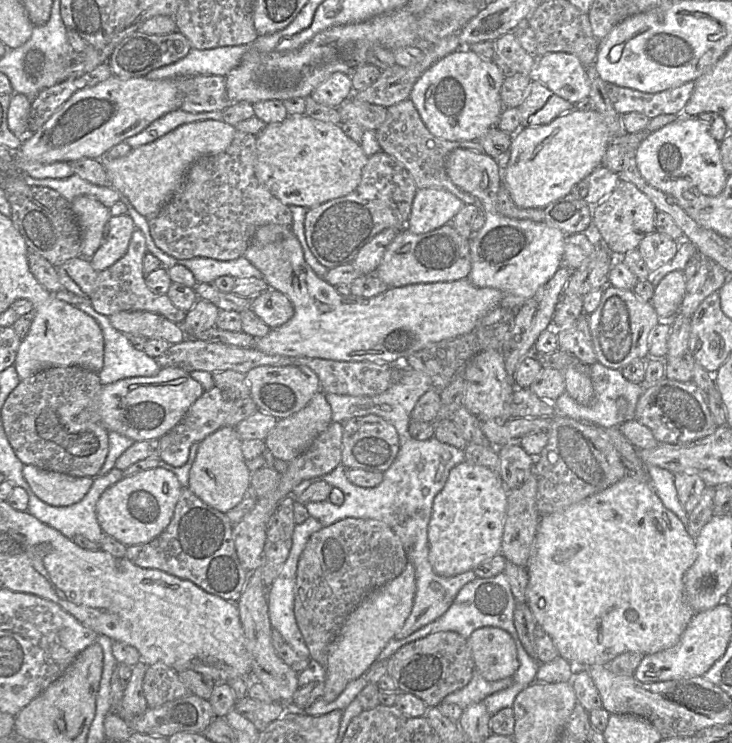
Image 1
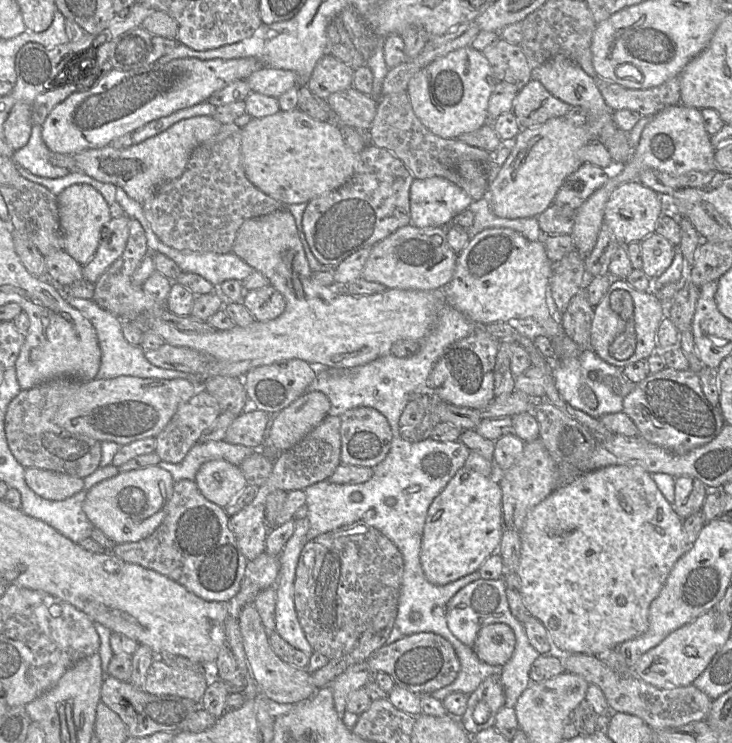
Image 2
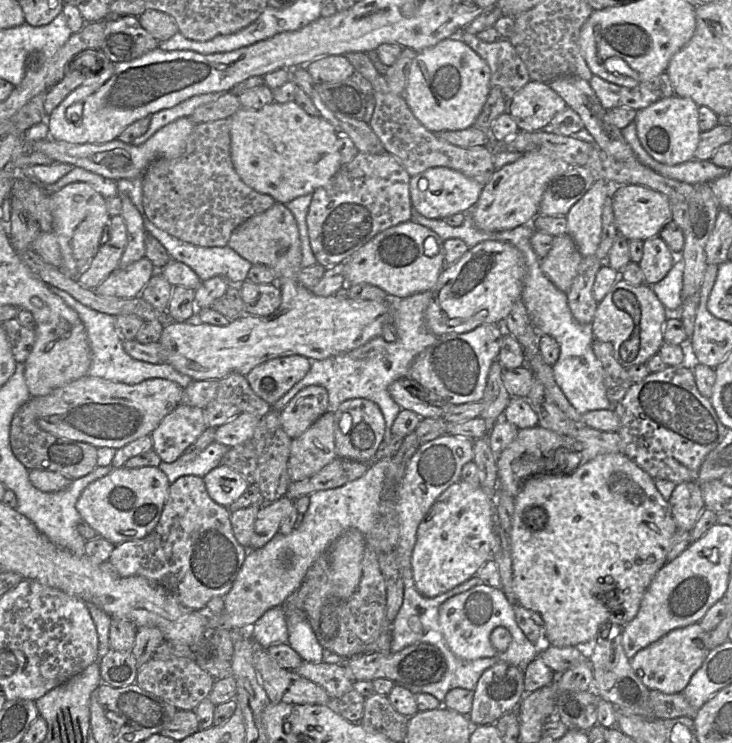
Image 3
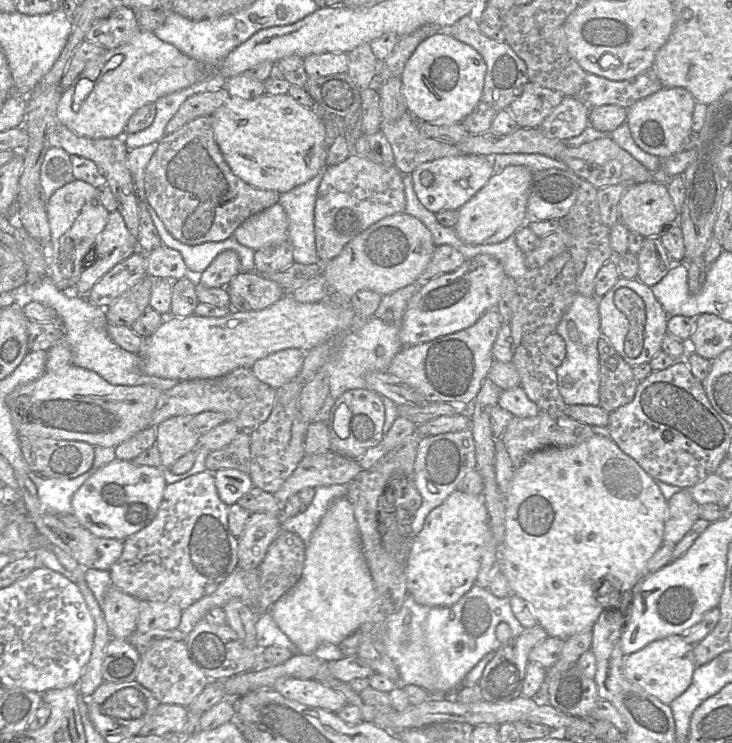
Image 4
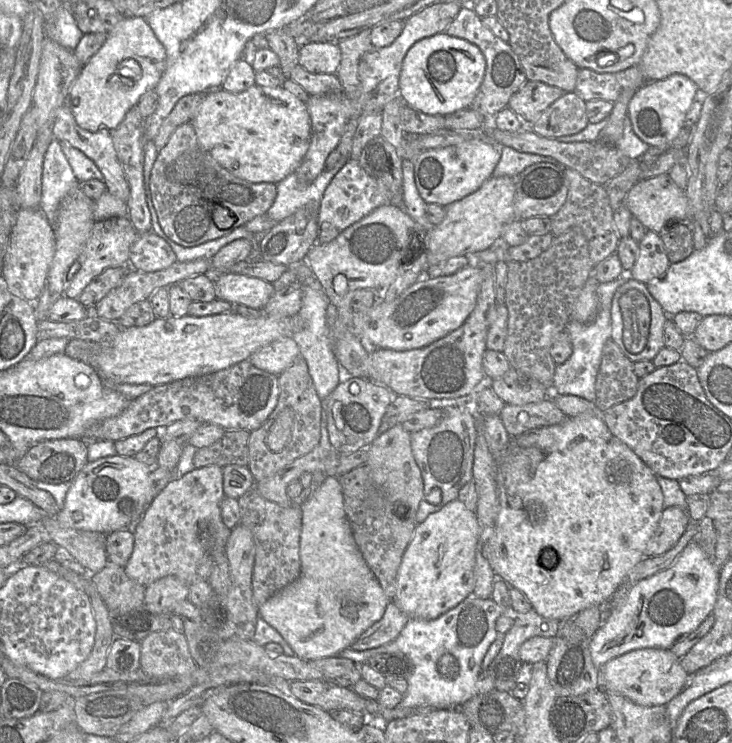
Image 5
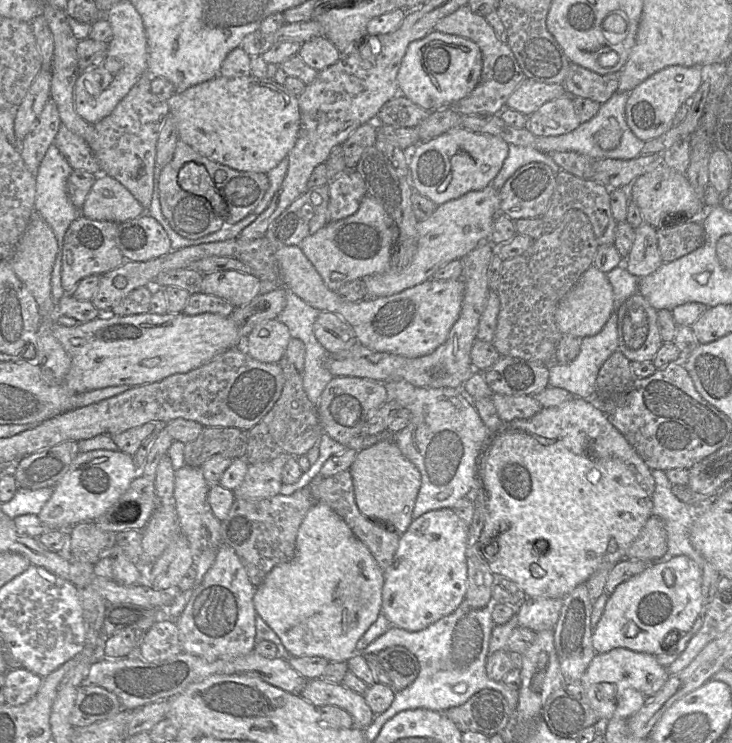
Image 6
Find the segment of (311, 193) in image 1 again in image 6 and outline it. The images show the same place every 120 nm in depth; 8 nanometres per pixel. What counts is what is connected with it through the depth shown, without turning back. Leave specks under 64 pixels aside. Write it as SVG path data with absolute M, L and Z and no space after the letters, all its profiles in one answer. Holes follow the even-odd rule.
M221 75L168 101L178 138L200 155L231 169L267 174L294 147L300 127L298 97L273 79Z

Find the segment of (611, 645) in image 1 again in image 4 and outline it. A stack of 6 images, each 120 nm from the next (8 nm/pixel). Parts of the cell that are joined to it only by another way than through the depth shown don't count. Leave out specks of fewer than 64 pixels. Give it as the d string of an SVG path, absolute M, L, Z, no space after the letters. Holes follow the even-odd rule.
M605 432L597 433L584 442L572 447L547 447L529 455L514 469L509 494L505 501L505 536L499 549L499 569L505 575L511 593L527 601L534 611L538 623L548 636L568 638L592 629L599 616L607 610L607 599L616 598L617 608L621 594L633 592L640 581L648 561L664 543L665 524L669 517L668 501L664 498L657 481L652 478L633 458L625 454Z

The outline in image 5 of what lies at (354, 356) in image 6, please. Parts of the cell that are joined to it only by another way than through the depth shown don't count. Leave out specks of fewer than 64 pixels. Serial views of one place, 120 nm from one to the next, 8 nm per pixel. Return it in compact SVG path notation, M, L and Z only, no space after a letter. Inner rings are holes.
M480 263L479 266L482 270L483 280L476 306L463 325L445 337L423 348L406 351L379 348L372 353L368 353L368 380L386 386L395 393L396 396L410 397L413 399L455 399L474 392L478 383L486 377L482 366L482 358L487 350L487 332L495 318L496 311L494 291L495 265Z

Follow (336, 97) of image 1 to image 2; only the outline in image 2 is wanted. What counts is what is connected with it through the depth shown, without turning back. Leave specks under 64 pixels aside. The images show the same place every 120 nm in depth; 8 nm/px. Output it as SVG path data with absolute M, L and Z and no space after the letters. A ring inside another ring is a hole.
M326 53L316 63L308 81L308 89L319 99L353 86L354 71L341 60Z

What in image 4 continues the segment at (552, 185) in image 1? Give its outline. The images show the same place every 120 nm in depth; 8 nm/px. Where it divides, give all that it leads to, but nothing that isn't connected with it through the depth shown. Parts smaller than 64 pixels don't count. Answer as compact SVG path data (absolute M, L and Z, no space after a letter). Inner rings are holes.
M507 166L501 173L493 174L482 187L457 212L458 221L453 227L466 244L488 245L507 239L527 222L527 201L533 181L533 172L525 166Z

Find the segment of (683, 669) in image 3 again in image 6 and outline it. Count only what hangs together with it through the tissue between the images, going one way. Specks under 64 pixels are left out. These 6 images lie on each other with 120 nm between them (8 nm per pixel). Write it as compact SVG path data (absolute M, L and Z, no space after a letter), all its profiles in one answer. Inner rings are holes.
M614 648L606 653L596 653L579 684L584 689L587 701L603 722L611 718L628 719L654 696L668 681L670 675L661 666L656 656Z

